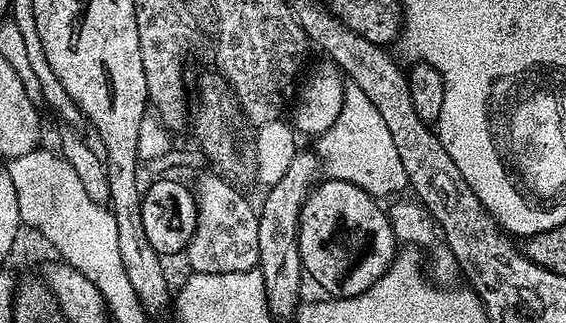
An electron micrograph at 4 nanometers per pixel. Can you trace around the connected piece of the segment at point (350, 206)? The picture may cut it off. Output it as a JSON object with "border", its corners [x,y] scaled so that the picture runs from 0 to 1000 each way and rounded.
{"border":[[[594,551],[558,573],[535,625],[528,672],[528,777],[535,830],[549,861],[588,923],[627,923],[673,867],[701,783],[701,740],[686,653],[615,563]]]}

